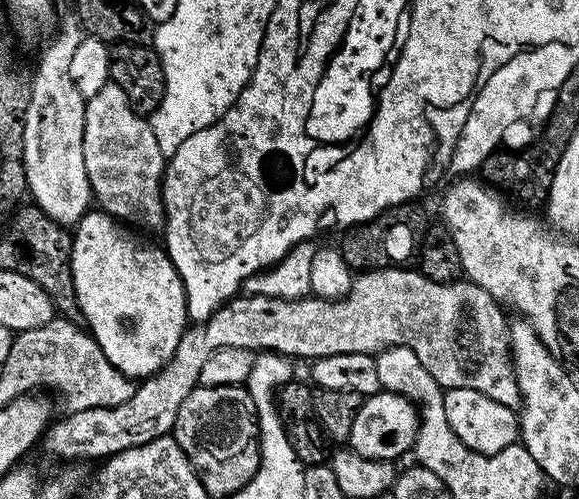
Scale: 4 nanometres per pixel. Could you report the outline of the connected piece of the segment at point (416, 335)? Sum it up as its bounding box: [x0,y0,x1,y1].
[41,265,522,461]

